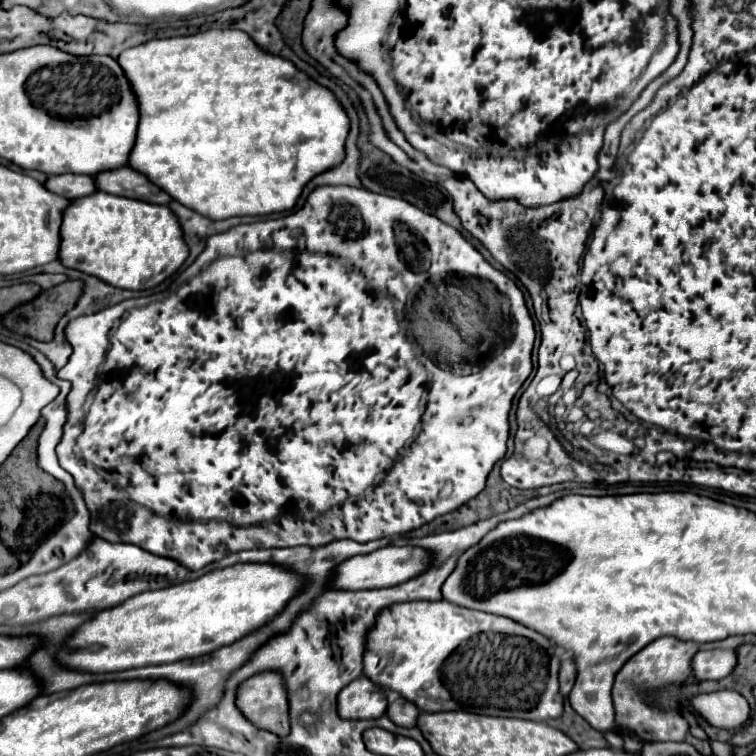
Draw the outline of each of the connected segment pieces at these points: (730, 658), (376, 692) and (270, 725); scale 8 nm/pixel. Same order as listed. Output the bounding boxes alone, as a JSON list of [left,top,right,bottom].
[[692,650,736,680],[338,676,386,720],[236,670,290,736]]

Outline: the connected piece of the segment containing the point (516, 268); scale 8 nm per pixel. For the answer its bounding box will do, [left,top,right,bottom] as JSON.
[442,176,602,398]

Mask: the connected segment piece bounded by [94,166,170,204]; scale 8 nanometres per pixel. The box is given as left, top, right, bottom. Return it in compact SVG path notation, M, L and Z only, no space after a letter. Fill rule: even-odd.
M114 168L112 172L100 172L94 176L96 188L108 194L116 196L126 196L126 198L136 198L136 200L146 200L152 204L168 204L170 196L154 186L146 176L140 172L134 172L132 168Z

